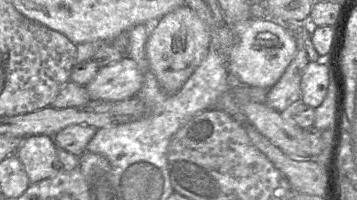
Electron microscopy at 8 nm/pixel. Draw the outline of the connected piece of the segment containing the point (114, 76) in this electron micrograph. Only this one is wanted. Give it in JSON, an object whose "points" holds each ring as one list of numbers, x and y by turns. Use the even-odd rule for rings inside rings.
{"points":[[124,56,121,60,100,68,85,86,91,100,121,101,139,93,143,74,136,62]]}

